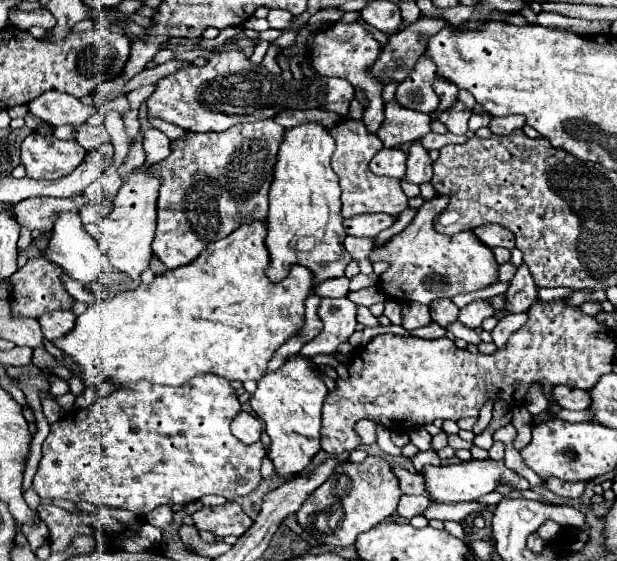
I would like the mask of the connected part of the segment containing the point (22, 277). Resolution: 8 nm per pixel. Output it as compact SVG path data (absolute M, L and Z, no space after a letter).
M40 253L34 259L28 259L28 263L18 269L10 283L14 285L14 291L10 295L10 305L12 305L12 317L32 317L38 319L40 315L48 313L48 311L56 311L56 309L72 309L74 297L64 289L62 283L62 275L64 269L60 269L56 263L52 263L44 253Z

